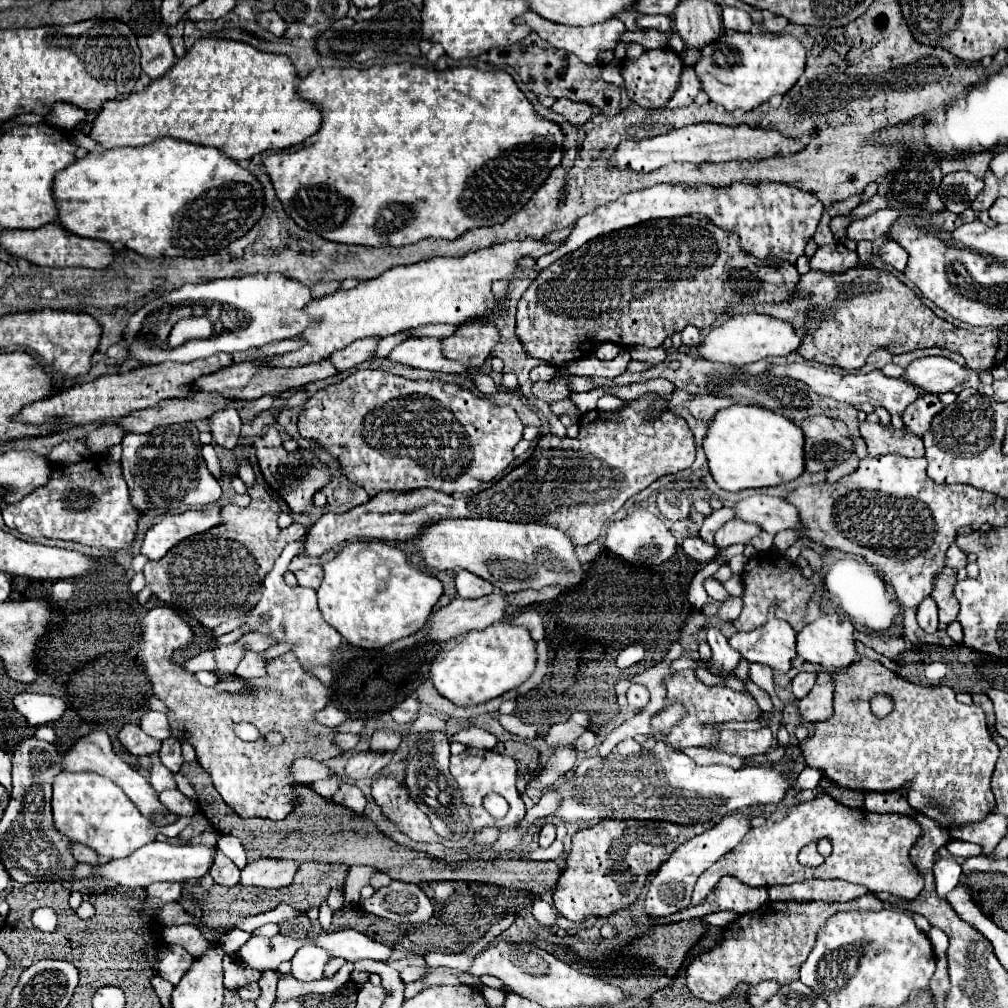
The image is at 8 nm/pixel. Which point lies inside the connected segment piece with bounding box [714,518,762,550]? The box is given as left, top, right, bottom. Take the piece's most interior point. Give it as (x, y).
(734, 532)

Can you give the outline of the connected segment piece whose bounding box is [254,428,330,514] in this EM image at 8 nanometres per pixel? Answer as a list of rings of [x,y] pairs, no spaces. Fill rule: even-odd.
[[[270,428],[266,432],[266,436],[262,436],[254,444],[254,448],[256,448],[256,456],[260,460],[264,480],[272,486],[272,490],[276,490],[286,500],[292,514],[304,514],[310,508],[312,496],[318,492],[318,488],[322,488],[330,480],[328,472],[306,452],[300,452],[300,450],[296,450],[292,454],[286,452],[282,446],[282,440],[274,428]]]

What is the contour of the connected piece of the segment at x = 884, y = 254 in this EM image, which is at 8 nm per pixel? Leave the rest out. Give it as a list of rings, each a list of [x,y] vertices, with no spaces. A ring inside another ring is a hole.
[[[884,242],[884,246],[880,248],[880,254],[878,254],[886,264],[892,264],[898,272],[904,272],[906,268],[906,262],[908,262],[908,252],[896,244],[896,242]]]

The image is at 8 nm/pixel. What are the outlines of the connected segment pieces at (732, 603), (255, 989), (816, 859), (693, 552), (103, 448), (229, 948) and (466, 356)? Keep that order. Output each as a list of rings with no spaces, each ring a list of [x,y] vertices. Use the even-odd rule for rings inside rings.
[[[730,598],[726,604],[720,604],[720,608],[718,608],[718,616],[722,618],[722,620],[736,620],[738,618],[738,614],[740,614],[740,610],[742,610],[742,600],[740,598]]]
[[[250,982],[246,986],[238,986],[236,992],[242,1000],[256,1000],[260,996],[260,986],[258,986],[258,982]]]
[[[812,842],[808,846],[804,846],[798,854],[798,862],[808,868],[818,868],[820,864],[824,864],[824,856],[818,854],[817,843]]]
[[[686,538],[684,544],[682,544],[682,548],[684,548],[684,552],[690,558],[694,558],[698,562],[704,562],[704,564],[710,562],[718,554],[718,548],[714,544],[704,542],[702,538]]]
[[[106,424],[106,426],[98,428],[98,430],[94,430],[94,432],[86,438],[86,444],[88,444],[90,452],[104,454],[104,452],[108,452],[110,446],[122,442],[124,432],[126,432],[126,430],[124,430],[122,426],[118,426],[118,424]]]
[[[230,930],[222,940],[220,940],[220,946],[224,948],[226,954],[232,954],[232,952],[238,952],[242,948],[242,944],[246,944],[246,940],[250,938],[248,932],[242,932],[242,930]]]
[[[468,322],[458,326],[456,334],[444,338],[444,356],[450,360],[460,360],[472,368],[482,368],[498,344],[500,334],[494,322]]]

